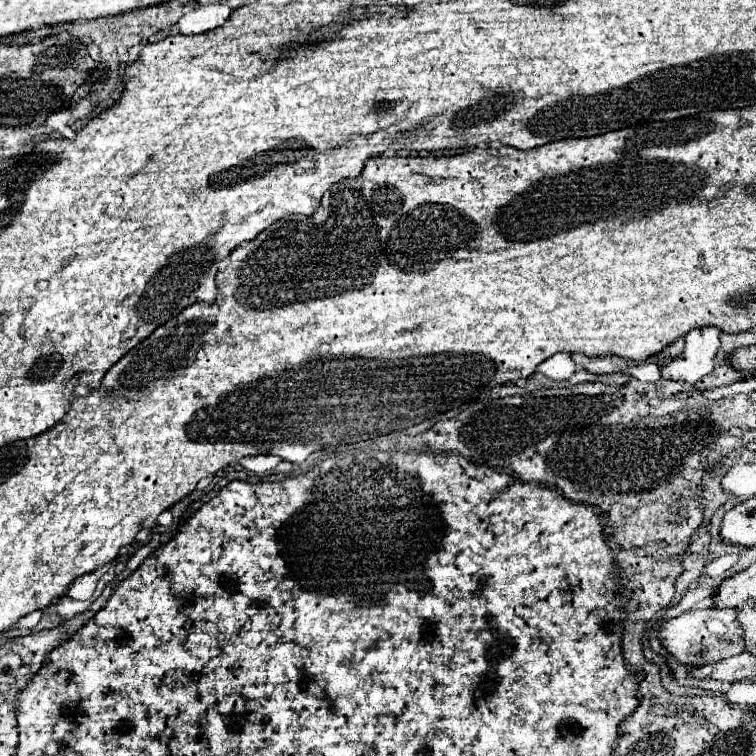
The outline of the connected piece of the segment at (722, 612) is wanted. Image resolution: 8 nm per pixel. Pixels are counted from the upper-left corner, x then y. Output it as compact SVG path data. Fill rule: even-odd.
M692 609L680 617L666 621L658 633L662 645L682 663L692 667L702 667L710 661L720 661L744 651L744 629L738 621L738 609Z

